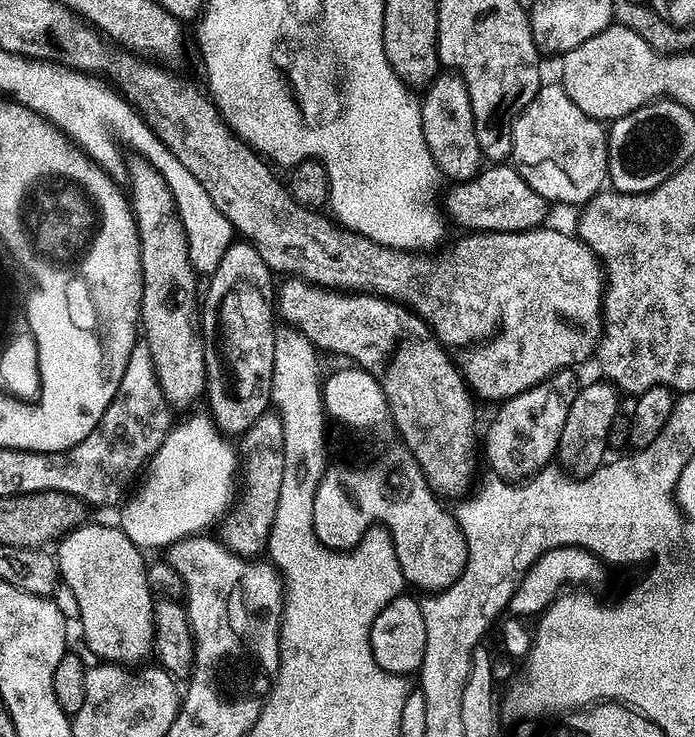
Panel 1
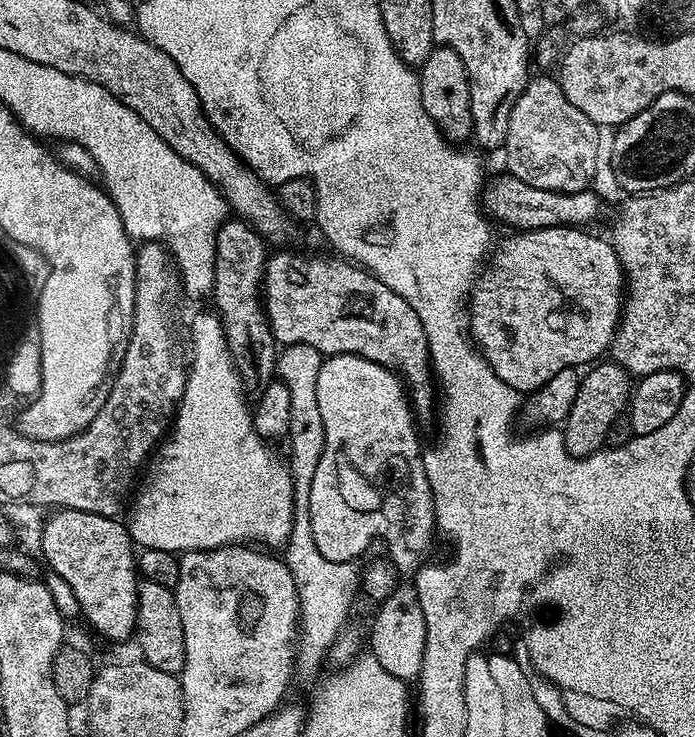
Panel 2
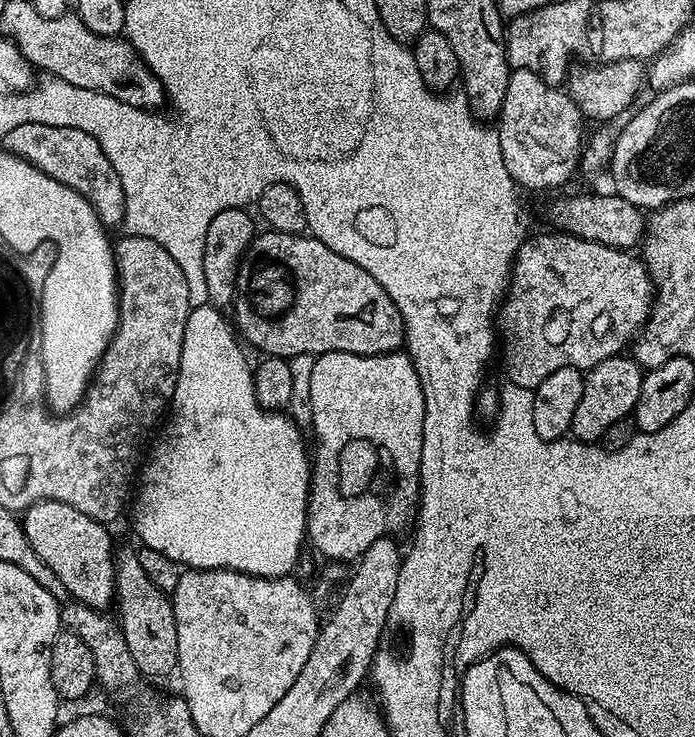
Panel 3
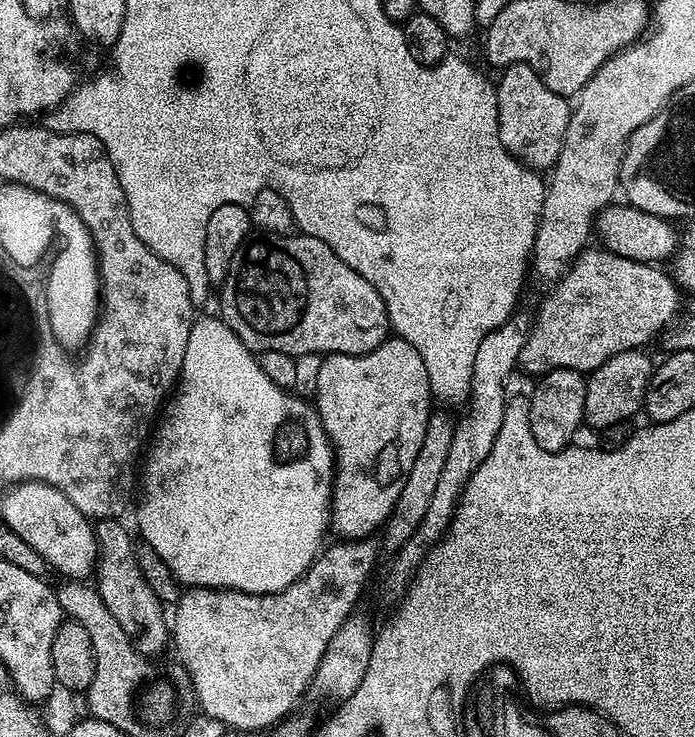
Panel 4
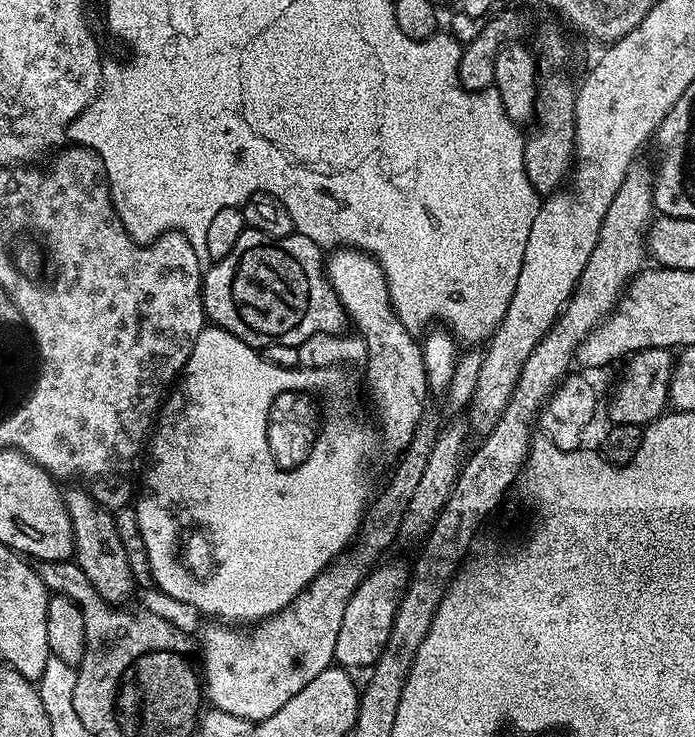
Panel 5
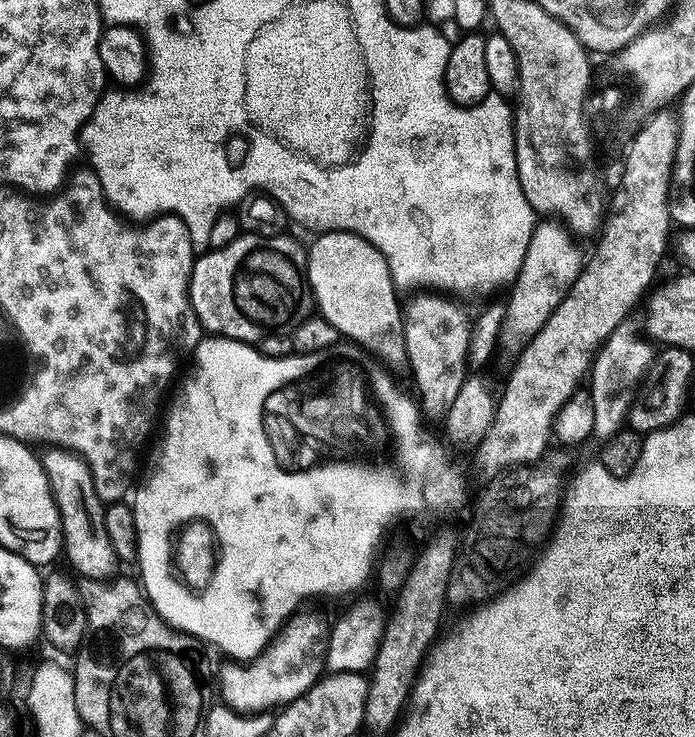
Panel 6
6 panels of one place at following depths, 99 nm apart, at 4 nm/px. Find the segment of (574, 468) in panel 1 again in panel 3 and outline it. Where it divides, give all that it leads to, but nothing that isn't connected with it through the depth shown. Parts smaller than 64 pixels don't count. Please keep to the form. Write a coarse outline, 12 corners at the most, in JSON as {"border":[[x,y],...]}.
{"border":[[628,354],[587,369],[571,435],[603,441],[635,413],[644,372]]}

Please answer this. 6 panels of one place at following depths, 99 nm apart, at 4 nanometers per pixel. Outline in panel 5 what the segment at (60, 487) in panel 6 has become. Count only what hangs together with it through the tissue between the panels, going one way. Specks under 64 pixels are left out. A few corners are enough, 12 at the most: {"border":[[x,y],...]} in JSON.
{"border":[[91,492],[63,493],[76,564],[108,604],[134,581],[115,515]]}

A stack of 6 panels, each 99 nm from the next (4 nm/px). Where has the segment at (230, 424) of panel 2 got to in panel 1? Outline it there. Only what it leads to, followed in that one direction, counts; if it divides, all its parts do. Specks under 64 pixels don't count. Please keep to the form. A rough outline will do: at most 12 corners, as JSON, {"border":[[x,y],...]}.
{"border":[[211,415],[177,423],[123,501],[141,550],[208,530],[238,452]]}

